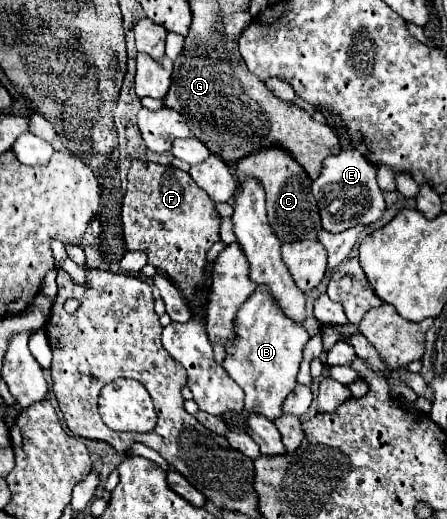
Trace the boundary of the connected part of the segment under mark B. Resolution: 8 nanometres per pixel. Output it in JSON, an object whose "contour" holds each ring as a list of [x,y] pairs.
{"contour":[[[256,290],[250,300],[238,308],[234,318],[234,332],[234,340],[226,348],[222,366],[226,374],[244,390],[244,410],[274,422],[282,416],[284,398],[296,386],[298,366],[310,336],[302,326],[288,322],[288,318],[276,310],[276,302],[272,302],[264,290]]]}

